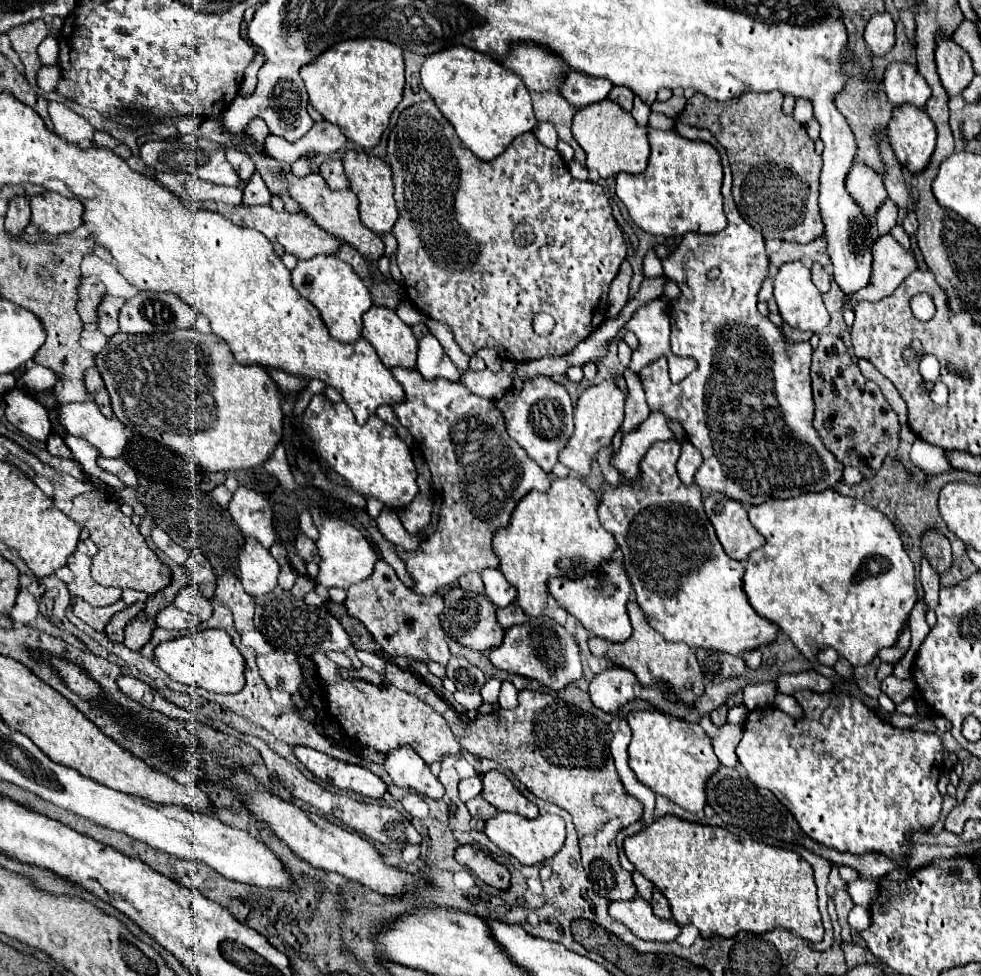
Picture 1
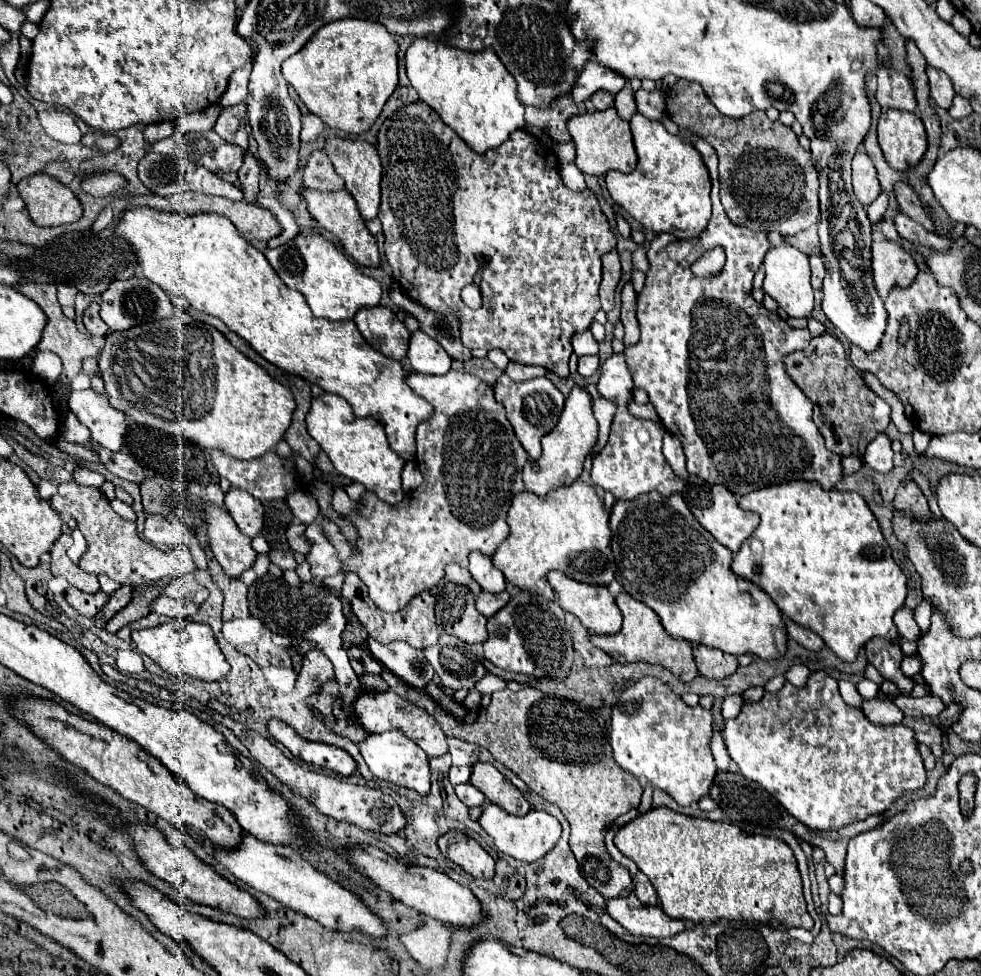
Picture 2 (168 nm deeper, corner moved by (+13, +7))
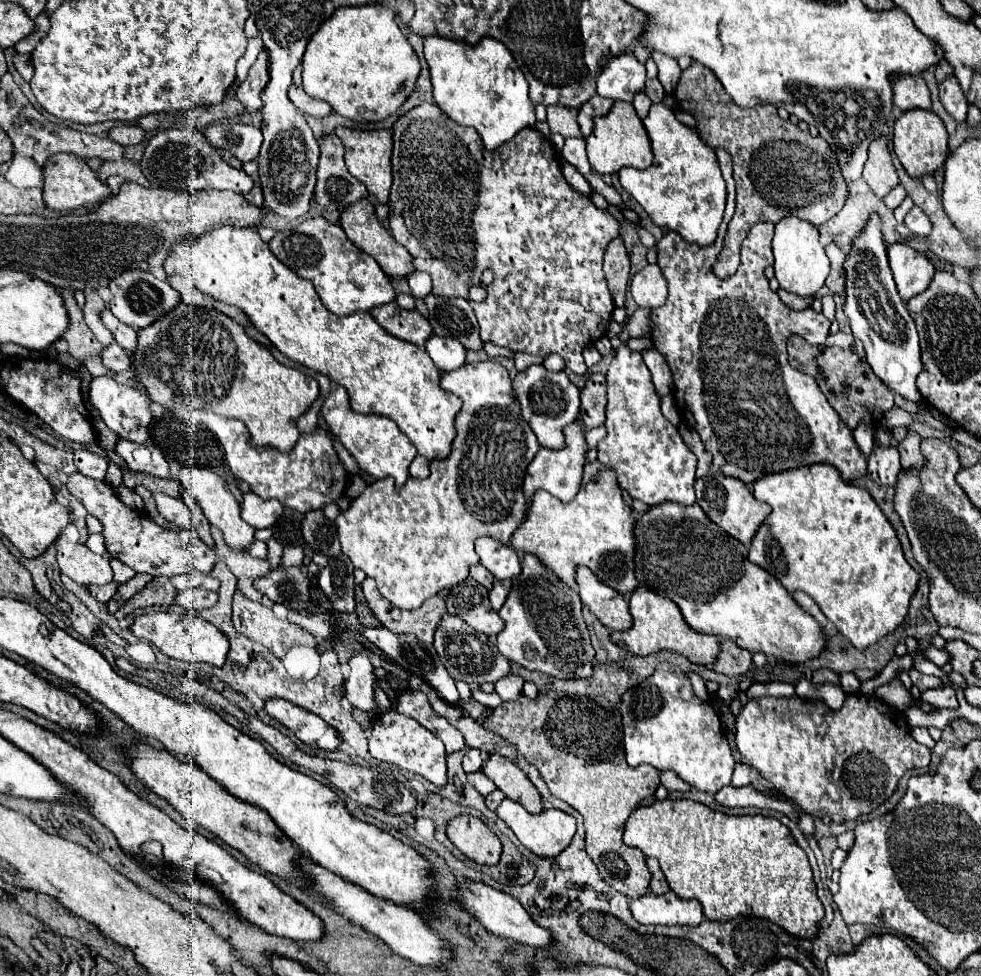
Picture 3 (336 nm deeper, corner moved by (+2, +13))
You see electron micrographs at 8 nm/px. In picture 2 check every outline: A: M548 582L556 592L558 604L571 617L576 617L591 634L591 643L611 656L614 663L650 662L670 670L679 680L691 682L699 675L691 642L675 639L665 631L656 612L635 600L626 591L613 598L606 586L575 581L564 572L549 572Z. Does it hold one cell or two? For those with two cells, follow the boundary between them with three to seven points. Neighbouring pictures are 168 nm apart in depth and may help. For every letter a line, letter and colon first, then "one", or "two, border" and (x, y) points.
A: two, border (615, 598), (616, 606), (621, 615), (621, 626), (615, 633), (591, 635)

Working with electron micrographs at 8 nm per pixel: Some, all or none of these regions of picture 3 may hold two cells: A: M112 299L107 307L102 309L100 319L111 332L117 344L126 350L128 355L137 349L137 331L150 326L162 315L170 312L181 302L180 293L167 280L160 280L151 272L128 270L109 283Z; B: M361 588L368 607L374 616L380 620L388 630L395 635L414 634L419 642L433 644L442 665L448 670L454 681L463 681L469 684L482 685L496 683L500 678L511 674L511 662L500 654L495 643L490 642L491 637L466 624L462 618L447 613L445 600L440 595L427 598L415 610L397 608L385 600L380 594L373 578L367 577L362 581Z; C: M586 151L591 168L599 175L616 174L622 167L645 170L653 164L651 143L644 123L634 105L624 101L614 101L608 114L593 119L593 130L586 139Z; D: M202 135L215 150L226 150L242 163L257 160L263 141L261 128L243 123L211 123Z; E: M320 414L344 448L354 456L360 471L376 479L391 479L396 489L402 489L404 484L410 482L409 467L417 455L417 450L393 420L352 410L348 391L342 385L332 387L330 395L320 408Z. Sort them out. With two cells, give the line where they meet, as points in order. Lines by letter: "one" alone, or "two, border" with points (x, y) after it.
A: two, border (106, 307), (121, 320), (136, 331)
B: two, border (446, 612), (435, 628), (432, 639), (433, 643)
C: one
D: one
E: one

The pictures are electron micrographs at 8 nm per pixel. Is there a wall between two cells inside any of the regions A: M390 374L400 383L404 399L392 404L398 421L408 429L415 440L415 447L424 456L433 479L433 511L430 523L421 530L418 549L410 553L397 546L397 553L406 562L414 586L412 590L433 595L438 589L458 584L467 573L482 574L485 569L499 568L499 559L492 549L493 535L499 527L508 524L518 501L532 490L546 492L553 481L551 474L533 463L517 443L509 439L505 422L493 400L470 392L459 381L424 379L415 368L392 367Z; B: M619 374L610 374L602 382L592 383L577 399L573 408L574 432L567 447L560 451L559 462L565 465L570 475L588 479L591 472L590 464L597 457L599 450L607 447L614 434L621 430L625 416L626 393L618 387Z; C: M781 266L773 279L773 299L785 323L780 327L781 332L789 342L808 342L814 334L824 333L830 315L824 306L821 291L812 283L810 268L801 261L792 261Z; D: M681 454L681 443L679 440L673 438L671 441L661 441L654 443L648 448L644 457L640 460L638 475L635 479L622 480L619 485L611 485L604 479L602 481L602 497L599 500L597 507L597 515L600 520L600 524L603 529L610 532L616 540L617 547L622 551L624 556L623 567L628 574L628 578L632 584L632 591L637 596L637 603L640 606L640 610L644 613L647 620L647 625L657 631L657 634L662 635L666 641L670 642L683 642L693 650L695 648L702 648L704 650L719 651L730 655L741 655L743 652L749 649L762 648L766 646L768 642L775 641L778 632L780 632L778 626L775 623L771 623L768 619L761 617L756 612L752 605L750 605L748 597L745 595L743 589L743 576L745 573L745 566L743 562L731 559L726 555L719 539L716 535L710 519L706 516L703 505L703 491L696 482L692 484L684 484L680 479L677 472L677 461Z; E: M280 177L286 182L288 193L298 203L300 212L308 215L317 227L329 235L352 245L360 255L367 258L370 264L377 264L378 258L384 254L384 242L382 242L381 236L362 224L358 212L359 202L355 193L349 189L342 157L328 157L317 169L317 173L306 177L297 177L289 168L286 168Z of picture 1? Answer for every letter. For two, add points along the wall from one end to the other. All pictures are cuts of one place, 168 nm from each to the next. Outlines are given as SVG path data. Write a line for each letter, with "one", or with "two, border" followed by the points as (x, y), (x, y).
A: one
B: one
C: two, border (785, 324), (800, 330), (809, 330), (813, 334)
D: one
E: two, border (317, 173), (333, 189), (348, 188)

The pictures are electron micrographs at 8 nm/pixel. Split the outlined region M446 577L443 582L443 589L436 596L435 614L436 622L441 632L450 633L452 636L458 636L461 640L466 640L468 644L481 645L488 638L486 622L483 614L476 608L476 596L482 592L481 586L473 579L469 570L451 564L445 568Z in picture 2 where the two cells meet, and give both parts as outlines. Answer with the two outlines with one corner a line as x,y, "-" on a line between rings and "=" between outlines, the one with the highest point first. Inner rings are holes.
451,564
446,566
445,572
445,581
467,587
475,597
482,592
481,586
473,579
468,569
460,567
458,564
=
445,581
443,589
436,596
436,622
441,632
458,636
468,644
481,645
488,638
483,614
476,608
476,597
459,584

